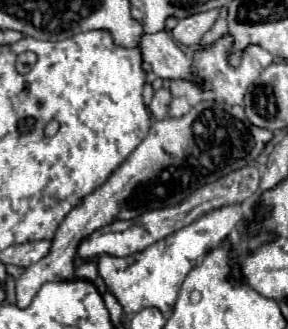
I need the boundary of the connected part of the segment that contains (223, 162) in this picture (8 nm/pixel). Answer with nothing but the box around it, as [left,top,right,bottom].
[16,100,272,308]

